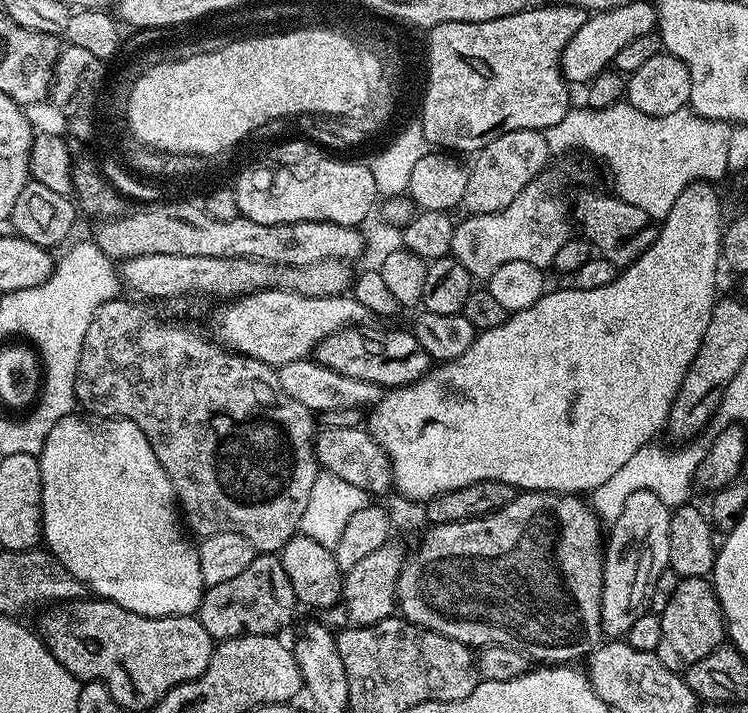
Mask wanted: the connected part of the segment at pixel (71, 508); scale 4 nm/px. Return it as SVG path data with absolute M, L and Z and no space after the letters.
M68 415L56 423L54 430L50 430L50 434L44 439L39 457L42 470L43 543L47 551L56 556L58 562L62 562L62 566L66 566L66 570L70 570L70 574L74 574L74 578L78 578L85 589L92 591L93 588L97 597L113 600L118 606L143 616L191 616L199 609L200 599L204 597L206 589L202 582L202 566L198 566L197 545L191 544L184 537L185 529L182 527L182 516L178 511L176 487L172 485L172 479L166 474L158 454L154 454L146 434L142 434L142 430L134 426L134 422L110 416Z

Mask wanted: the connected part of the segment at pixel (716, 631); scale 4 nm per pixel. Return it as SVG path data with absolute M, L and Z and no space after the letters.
M703 576L681 579L674 594L670 594L670 602L666 602L666 610L658 615L662 622L662 642L658 642L655 653L662 665L674 672L683 673L698 658L706 658L706 654L725 643L724 615L716 591Z

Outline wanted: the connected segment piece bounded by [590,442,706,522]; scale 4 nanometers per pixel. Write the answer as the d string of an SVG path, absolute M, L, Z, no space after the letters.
M649 442L643 448L638 450L638 454L628 459L622 466L622 470L618 470L618 474L614 474L614 478L610 478L610 482L602 482L602 486L598 486L590 494L590 503L593 512L600 517L601 521L611 522L618 518L618 514L622 514L622 502L630 494L634 494L638 490L650 490L654 494L658 494L658 498L670 510L675 510L681 504L689 503L688 496L694 489L694 477L696 468L702 462L706 451L705 445L700 442L692 442L687 446L676 446L680 448L659 448L656 442Z

